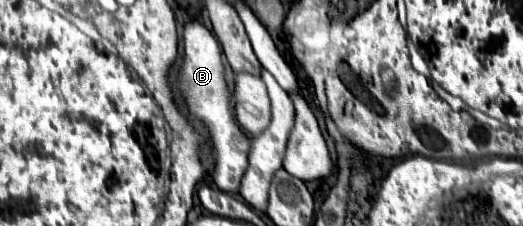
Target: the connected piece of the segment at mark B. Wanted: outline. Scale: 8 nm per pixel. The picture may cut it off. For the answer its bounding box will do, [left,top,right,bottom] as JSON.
[180,21,250,193]

